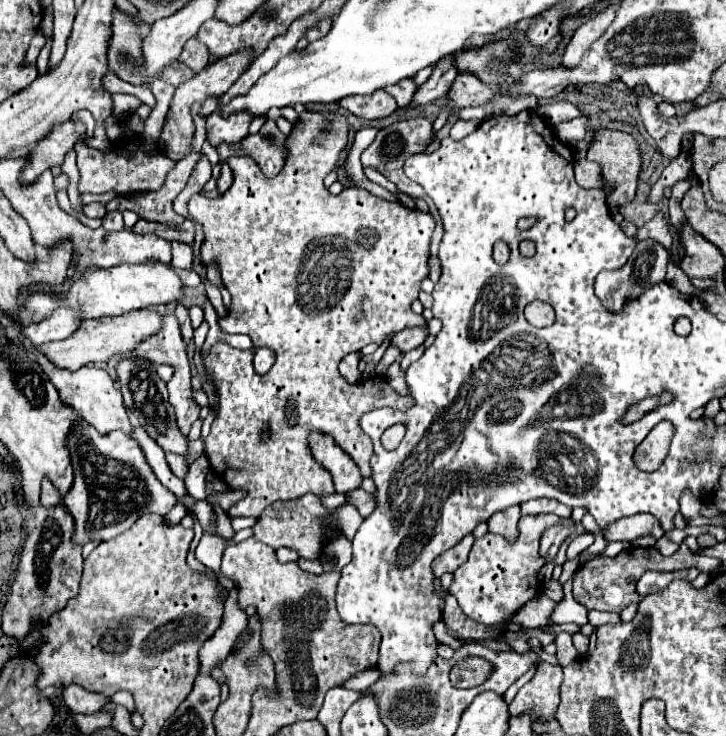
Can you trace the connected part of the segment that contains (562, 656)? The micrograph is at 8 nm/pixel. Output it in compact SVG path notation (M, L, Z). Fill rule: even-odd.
M565 632L557 634L555 644L557 644L557 660L559 660L559 664L567 664L569 666L569 664L579 660L579 652L575 650L569 634L565 634Z

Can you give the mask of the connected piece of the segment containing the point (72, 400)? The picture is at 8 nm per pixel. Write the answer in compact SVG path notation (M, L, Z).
M37 356L37 362L41 364L43 372L49 376L49 380L55 384L55 388L59 390L59 396L65 404L69 404L71 408L75 408L89 424L93 424L101 434L113 432L113 430L123 430L123 432L131 432L131 422L127 416L127 410L123 406L123 396L121 392L115 388L113 378L99 368L93 366L85 366L79 370L65 370L65 368L57 368L55 364L49 364L49 360L45 360L45 356Z

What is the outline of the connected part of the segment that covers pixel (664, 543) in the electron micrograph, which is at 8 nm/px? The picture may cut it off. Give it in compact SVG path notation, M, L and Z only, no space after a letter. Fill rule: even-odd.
M663 536L663 538L659 538L659 540L656 541L654 547L657 548L663 556L671 556L678 550L679 545L667 540L667 538Z

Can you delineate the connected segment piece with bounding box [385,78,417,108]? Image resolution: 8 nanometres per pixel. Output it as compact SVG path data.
M409 78L409 80L401 80L401 82L385 88L385 92L389 92L389 94L397 100L397 104L399 104L401 108L407 108L409 102L411 102L411 98L413 98L415 88L417 88L417 86L415 86L413 80Z

